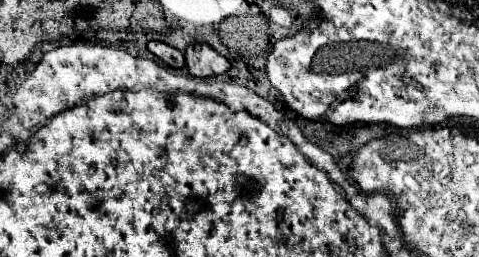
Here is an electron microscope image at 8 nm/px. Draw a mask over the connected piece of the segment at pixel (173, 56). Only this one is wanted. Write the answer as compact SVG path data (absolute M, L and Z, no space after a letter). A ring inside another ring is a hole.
M149 41L149 51L159 57L163 63L167 63L169 67L173 69L181 69L185 65L185 59L183 59L183 53L171 45L165 45L161 41Z

